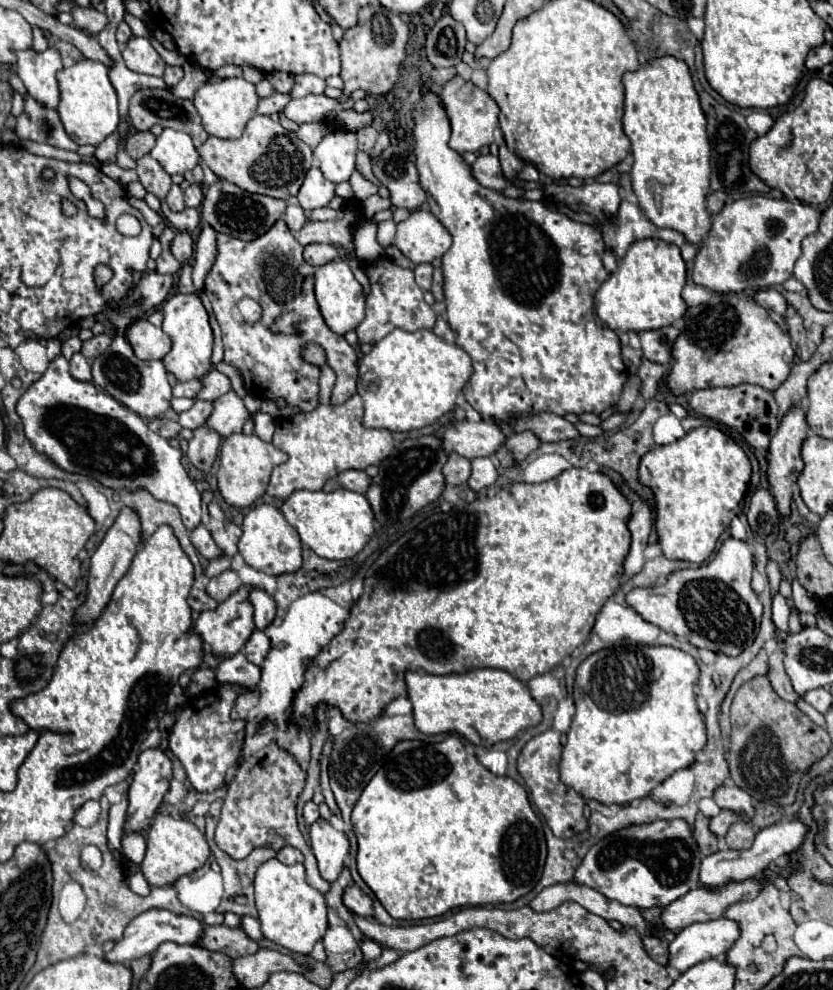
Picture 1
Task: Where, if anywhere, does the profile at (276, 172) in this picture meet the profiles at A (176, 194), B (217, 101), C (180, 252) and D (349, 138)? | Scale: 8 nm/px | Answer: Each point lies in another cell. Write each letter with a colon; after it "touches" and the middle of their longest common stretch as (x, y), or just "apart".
A: apart
B: touches (234, 138)
C: apart
D: touches (312, 157)

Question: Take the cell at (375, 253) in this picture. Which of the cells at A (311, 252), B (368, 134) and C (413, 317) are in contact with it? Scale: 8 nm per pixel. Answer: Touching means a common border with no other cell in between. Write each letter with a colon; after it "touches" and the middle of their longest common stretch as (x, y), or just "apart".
A: apart
B: apart
C: touches (374, 260)

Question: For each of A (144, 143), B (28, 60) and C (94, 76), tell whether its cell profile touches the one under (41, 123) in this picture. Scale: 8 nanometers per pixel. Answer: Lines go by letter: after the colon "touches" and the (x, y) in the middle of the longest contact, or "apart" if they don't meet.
A: apart
B: touches (40, 104)
C: touches (65, 129)

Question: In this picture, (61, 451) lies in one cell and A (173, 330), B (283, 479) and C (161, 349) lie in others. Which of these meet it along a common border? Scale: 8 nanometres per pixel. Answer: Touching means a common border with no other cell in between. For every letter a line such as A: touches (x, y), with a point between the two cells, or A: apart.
A: apart
B: apart
C: apart

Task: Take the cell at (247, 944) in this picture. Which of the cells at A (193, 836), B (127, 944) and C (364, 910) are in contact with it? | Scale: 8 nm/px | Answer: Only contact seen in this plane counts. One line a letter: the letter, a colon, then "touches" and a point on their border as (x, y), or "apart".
A: apart
B: touches (200, 933)
C: apart

